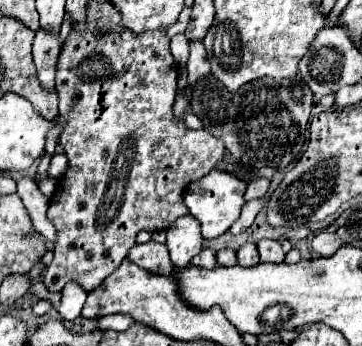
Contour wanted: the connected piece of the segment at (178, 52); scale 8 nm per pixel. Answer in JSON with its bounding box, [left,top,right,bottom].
[170,34,189,66]

